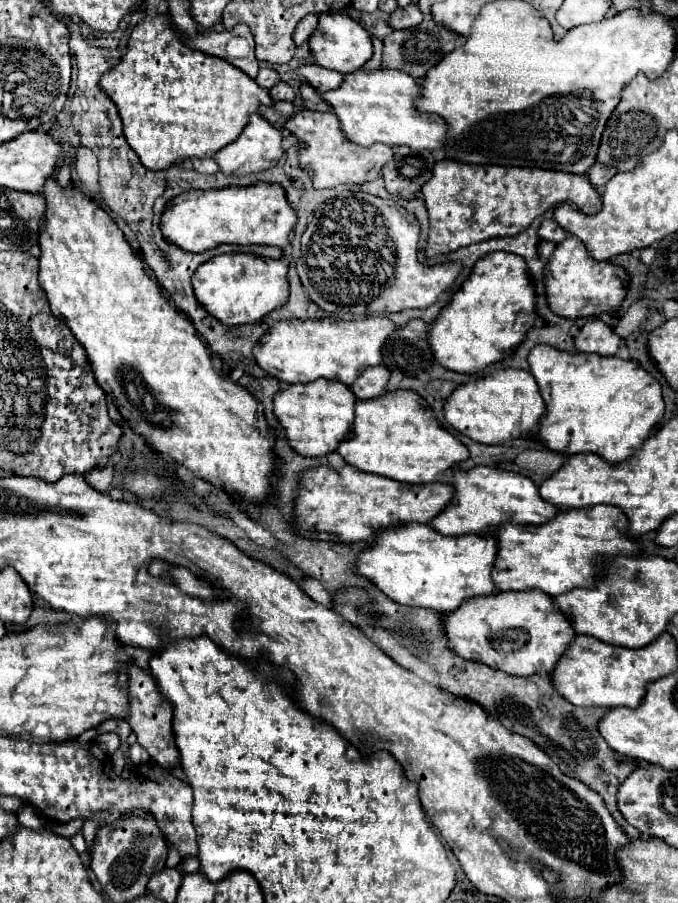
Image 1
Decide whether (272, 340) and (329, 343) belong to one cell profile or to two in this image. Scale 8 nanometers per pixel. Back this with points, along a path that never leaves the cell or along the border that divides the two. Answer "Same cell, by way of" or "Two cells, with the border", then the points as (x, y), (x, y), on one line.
Same cell, by way of (294, 337)

